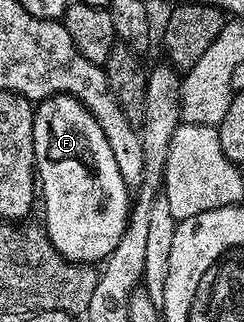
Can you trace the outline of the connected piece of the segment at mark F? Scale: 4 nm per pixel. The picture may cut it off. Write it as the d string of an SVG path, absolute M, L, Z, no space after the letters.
M50 96L48 100L38 101L34 110L35 171L37 184L41 189L41 208L43 204L44 216L42 219L45 221L47 236L67 260L89 265L94 265L95 260L106 261L117 242L121 242L121 234L127 225L133 200L129 195L127 183L121 178L121 170L117 170L113 150L105 138L105 130L97 126L94 114L72 96Z

